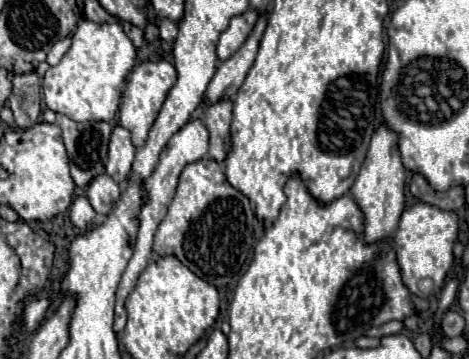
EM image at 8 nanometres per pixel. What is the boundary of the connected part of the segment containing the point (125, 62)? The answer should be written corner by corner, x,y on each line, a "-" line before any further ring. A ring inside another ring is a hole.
82,19
72,37
72,47
64,59
46,71
42,91
46,87
46,107
62,113
72,121
112,121
126,75
136,59
136,49
120,23
94,23

